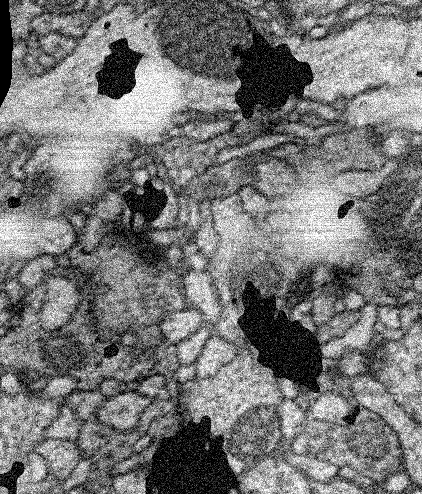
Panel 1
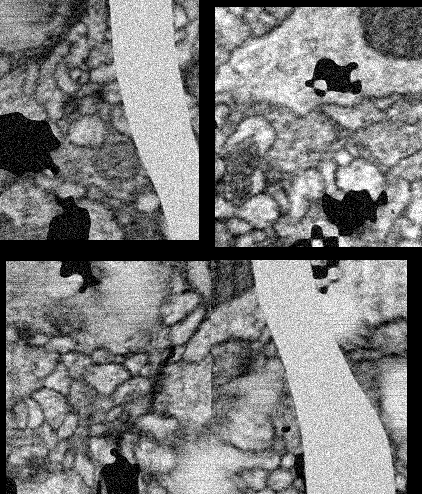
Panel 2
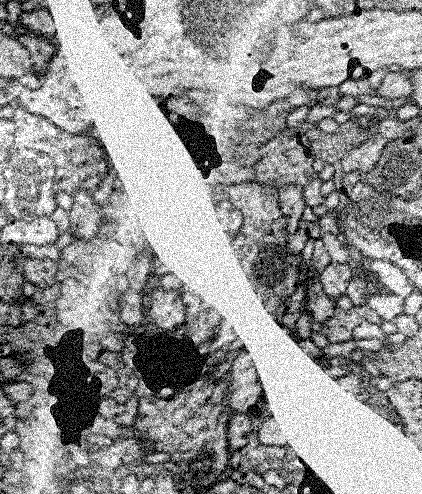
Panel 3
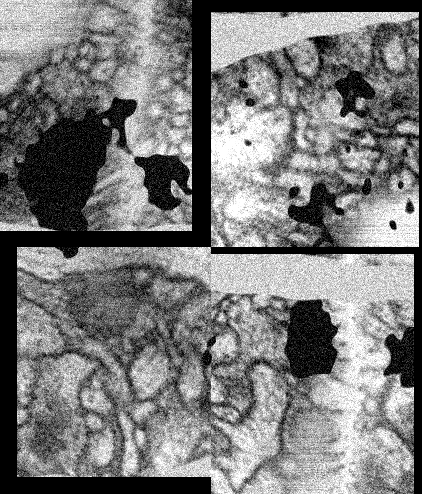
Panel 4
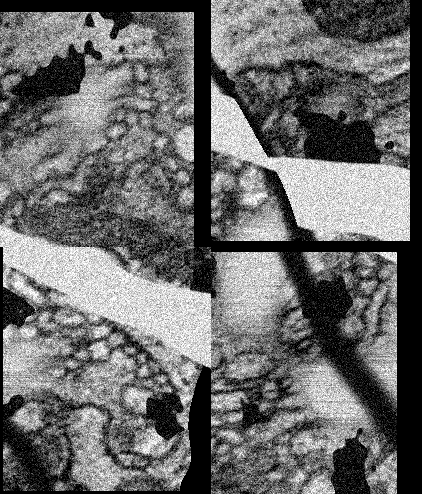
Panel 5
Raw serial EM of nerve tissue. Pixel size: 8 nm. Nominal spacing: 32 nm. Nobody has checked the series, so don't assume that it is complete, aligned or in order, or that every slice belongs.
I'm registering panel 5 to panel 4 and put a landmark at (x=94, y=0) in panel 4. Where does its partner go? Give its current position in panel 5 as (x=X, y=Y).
(x=120, y=65)

